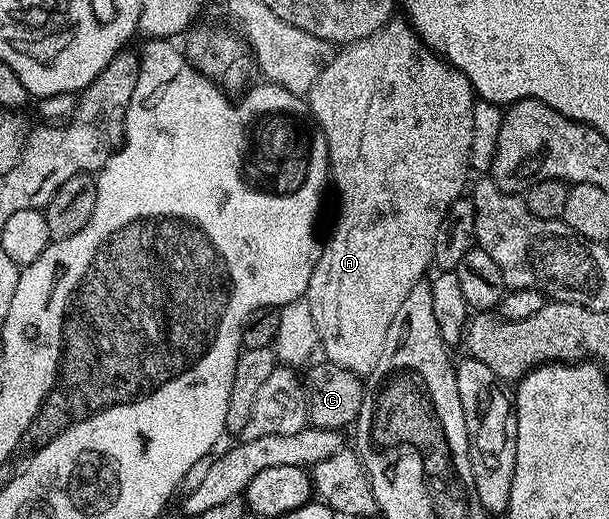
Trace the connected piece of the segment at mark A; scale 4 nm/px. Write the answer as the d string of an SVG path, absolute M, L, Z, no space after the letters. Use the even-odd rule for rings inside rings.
M393 19L380 28L377 33L352 45L345 45L333 56L326 71L318 75L314 87L306 94L308 111L318 126L318 131L326 139L328 148L328 167L330 181L336 185L336 201L340 206L336 209L336 222L332 225L332 234L323 242L320 258L314 267L314 275L310 275L306 300L310 307L310 315L314 315L314 327L320 336L319 348L327 360L338 367L357 375L367 375L374 371L378 359L382 355L382 347L386 347L386 331L390 331L390 323L394 323L394 314L406 295L416 285L425 280L424 272L433 264L434 235L438 235L438 227L449 209L465 192L470 176L470 143L474 135L474 115L472 106L474 94L470 79L462 75L453 65L449 65L439 53L433 53L416 35L416 30L404 19Z

